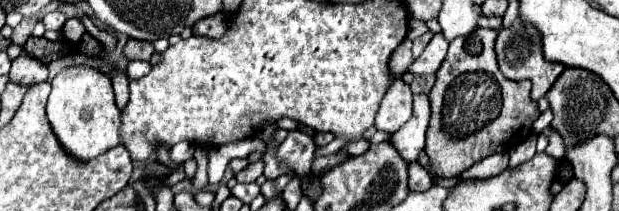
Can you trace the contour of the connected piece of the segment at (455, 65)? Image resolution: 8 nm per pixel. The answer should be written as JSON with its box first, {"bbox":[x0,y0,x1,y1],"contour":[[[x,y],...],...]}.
{"bbox":[425,29,539,177],"contour":[[[475,29],[467,37],[453,39],[445,61],[437,71],[435,85],[429,93],[431,121],[429,121],[429,129],[427,129],[427,147],[425,147],[425,153],[431,159],[431,171],[435,175],[455,177],[461,171],[469,169],[471,165],[479,163],[481,159],[485,159],[493,153],[509,151],[509,149],[517,147],[519,143],[523,143],[527,137],[531,137],[531,125],[539,117],[537,103],[531,101],[531,97],[529,97],[531,83],[511,81],[511,79],[503,77],[503,73],[497,67],[495,49],[493,49],[495,35],[497,35],[495,29]]]}

